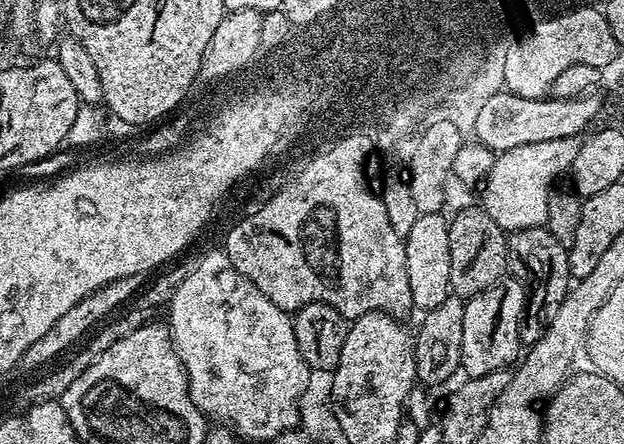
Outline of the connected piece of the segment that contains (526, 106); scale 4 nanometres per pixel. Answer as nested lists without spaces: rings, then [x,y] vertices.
[[[502,90],[489,98],[485,106],[478,111],[473,136],[476,141],[498,154],[505,150],[513,150],[513,146],[525,146],[529,142],[550,142],[553,138],[579,136],[592,127],[590,124],[598,116],[599,100],[595,94],[525,98]]]

